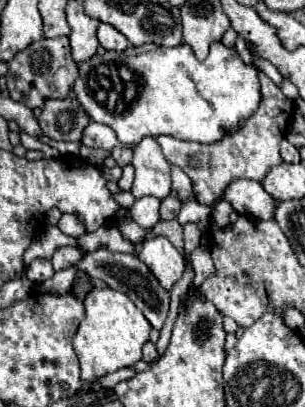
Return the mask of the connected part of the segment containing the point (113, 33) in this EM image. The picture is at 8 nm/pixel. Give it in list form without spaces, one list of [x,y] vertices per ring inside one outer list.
[[[101,23],[97,27],[97,39],[99,39],[99,45],[103,49],[113,49],[113,51],[125,51],[129,47],[129,41],[125,39],[125,35],[121,35],[115,27],[107,25],[107,23]]]

